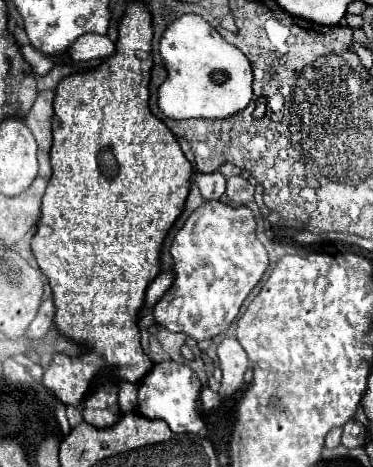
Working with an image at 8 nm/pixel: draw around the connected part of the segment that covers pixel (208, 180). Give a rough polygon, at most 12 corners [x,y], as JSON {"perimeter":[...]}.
{"perimeter":[[221,172],[195,178],[205,200],[219,200],[225,192]]}

